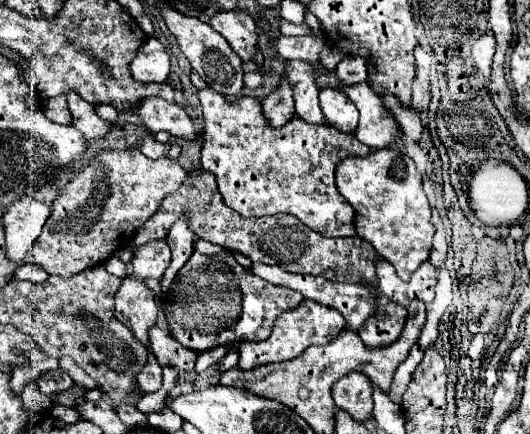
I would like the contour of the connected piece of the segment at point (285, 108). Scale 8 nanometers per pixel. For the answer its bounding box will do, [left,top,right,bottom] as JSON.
[262,75,294,127]

